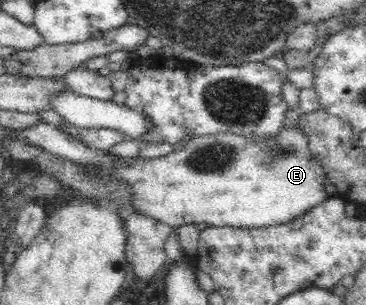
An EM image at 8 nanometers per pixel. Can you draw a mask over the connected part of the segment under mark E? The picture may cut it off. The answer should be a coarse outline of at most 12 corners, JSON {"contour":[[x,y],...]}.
{"contour":[[294,125],[272,139],[70,162],[127,187],[121,214],[263,228],[329,198]]}

